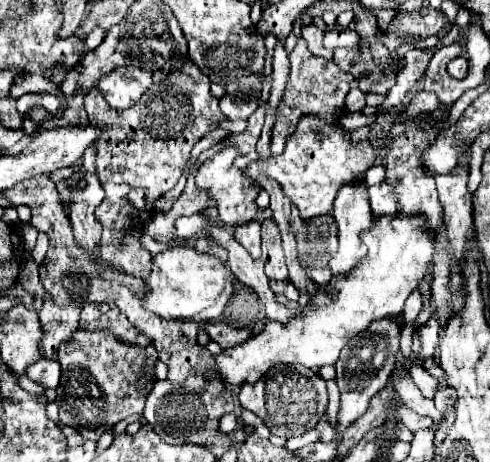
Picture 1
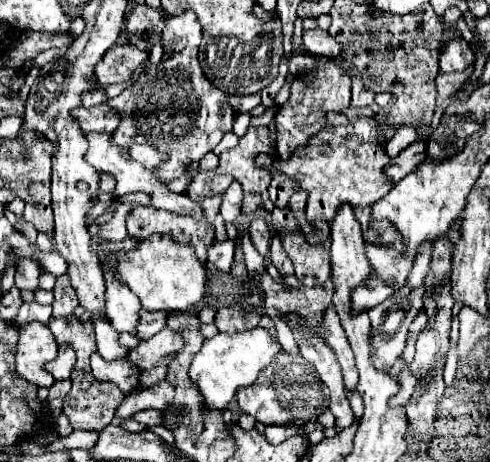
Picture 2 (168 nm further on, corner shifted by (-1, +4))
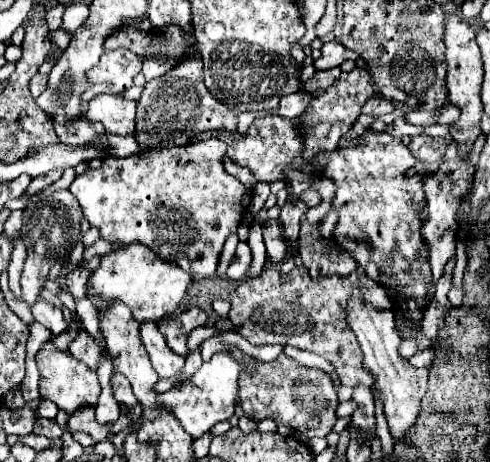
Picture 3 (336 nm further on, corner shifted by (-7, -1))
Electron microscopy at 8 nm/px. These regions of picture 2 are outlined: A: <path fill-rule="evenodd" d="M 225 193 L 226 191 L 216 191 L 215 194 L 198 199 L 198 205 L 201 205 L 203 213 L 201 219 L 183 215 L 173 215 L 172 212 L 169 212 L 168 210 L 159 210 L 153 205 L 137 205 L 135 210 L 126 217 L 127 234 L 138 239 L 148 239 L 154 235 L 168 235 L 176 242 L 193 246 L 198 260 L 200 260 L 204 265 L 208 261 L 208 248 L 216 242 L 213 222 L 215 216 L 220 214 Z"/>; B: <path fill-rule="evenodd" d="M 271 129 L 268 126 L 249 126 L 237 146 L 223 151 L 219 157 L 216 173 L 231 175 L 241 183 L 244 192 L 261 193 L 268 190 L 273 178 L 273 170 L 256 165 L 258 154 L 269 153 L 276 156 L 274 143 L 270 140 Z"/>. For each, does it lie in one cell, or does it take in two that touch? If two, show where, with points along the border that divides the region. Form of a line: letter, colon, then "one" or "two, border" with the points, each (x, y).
A: one
B: one

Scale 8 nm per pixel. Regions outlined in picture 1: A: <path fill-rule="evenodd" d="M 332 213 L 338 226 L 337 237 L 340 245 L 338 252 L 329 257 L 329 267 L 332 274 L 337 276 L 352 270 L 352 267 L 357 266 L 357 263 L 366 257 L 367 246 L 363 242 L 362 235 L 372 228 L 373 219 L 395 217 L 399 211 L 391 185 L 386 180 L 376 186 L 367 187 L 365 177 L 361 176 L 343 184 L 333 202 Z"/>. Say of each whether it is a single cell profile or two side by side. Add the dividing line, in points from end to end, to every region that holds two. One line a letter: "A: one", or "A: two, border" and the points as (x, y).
A: two, border (368, 187), (368, 200), (374, 217)

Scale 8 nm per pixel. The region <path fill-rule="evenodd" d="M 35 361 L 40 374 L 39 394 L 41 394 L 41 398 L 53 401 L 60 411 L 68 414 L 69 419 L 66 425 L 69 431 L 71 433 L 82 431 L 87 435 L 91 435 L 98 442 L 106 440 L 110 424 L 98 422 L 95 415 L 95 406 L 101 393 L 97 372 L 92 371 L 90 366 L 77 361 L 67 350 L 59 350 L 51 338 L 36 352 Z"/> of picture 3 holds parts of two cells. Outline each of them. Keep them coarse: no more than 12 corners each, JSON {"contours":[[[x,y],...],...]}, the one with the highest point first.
{"contours":[[[49,338],[36,352],[39,394],[71,416],[96,406],[96,371]],[[95,406],[75,410],[66,425],[98,442],[106,440],[110,424],[96,419]]]}

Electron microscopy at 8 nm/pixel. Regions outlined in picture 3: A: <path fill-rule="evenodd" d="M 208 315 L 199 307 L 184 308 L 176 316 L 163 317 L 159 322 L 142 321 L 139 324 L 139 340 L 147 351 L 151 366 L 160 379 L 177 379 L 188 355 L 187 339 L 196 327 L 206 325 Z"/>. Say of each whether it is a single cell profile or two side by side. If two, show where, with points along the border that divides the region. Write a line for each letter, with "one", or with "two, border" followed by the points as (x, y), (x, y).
A: two, border (158, 322), (157, 328), (166, 344), (177, 354), (185, 357)

